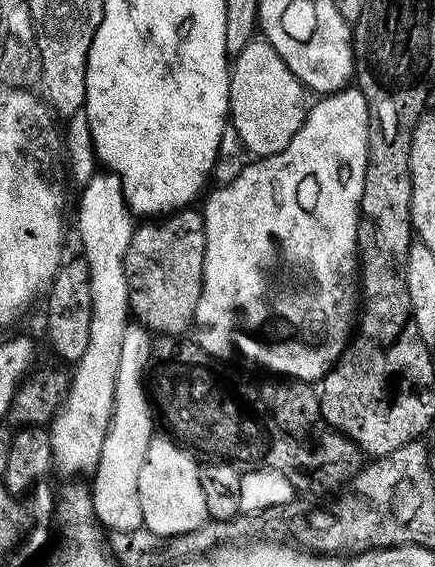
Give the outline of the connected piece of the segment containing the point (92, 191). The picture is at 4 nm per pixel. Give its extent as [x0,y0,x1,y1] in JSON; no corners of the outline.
[48,170,136,478]

